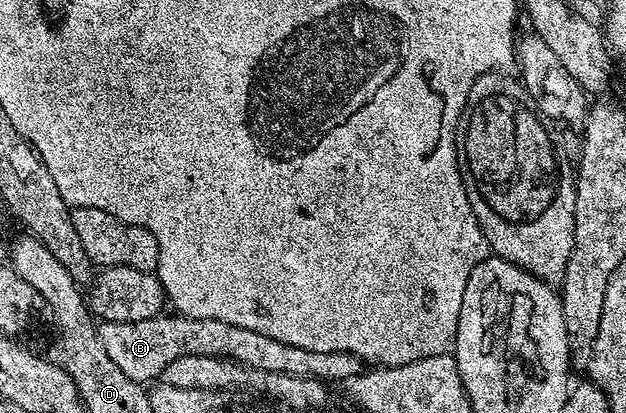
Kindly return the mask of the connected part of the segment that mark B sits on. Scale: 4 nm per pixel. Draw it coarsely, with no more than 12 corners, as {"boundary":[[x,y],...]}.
{"boundary":[[213,319],[101,322],[107,356],[151,384],[174,357],[343,384],[352,351],[314,353]]}

